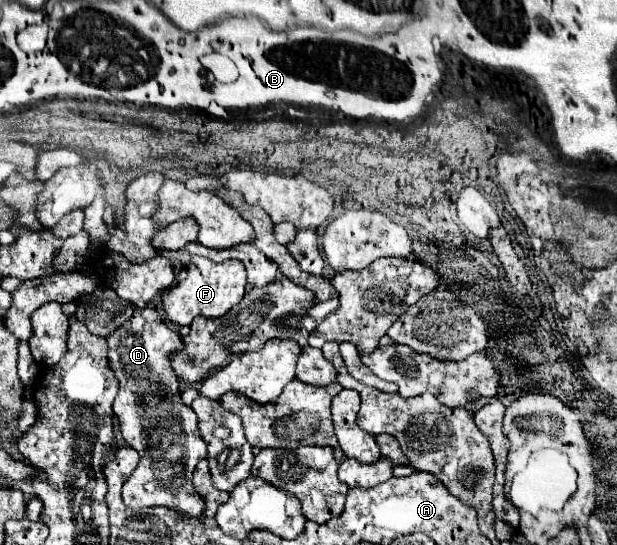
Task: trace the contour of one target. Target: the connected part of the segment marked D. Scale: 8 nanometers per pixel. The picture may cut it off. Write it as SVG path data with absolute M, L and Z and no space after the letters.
M148 307L136 309L134 317L108 337L108 361L116 373L116 379L120 381L120 389L114 399L114 415L120 423L124 441L140 455L138 467L122 487L122 499L132 509L164 505L198 517L204 511L204 499L192 487L192 471L200 459L206 459L206 443L198 433L194 411L180 399L178 377L174 371L170 371L170 355L174 355L174 351L182 351L182 339L158 317L154 309Z

